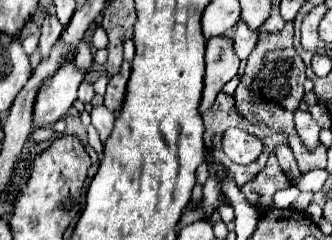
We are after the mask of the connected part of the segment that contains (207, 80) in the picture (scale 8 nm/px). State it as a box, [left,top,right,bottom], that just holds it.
[198,36,240,114]

